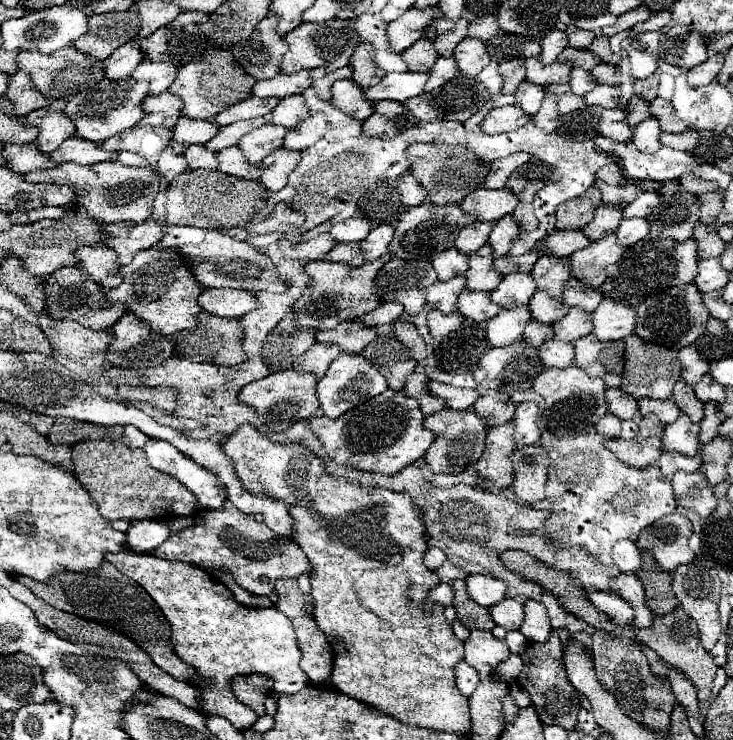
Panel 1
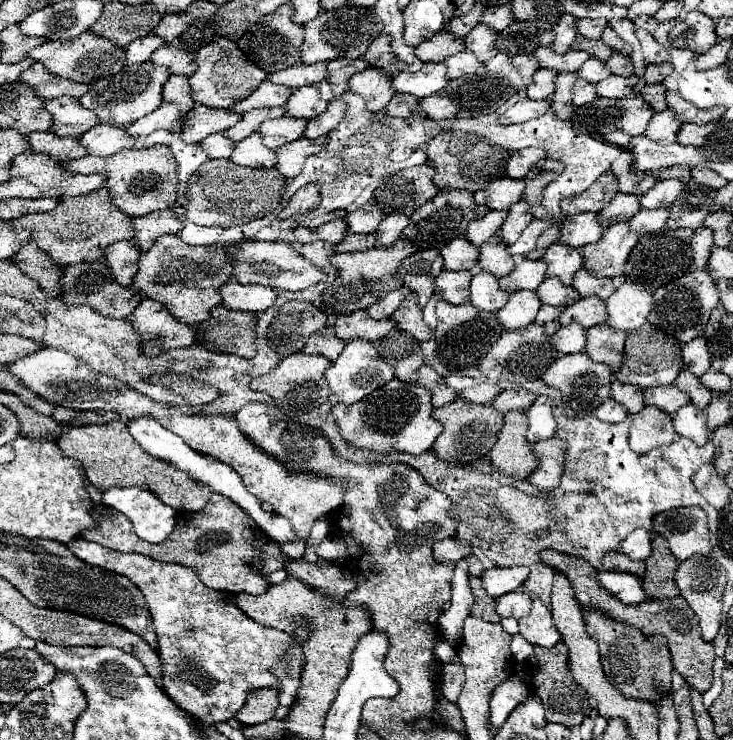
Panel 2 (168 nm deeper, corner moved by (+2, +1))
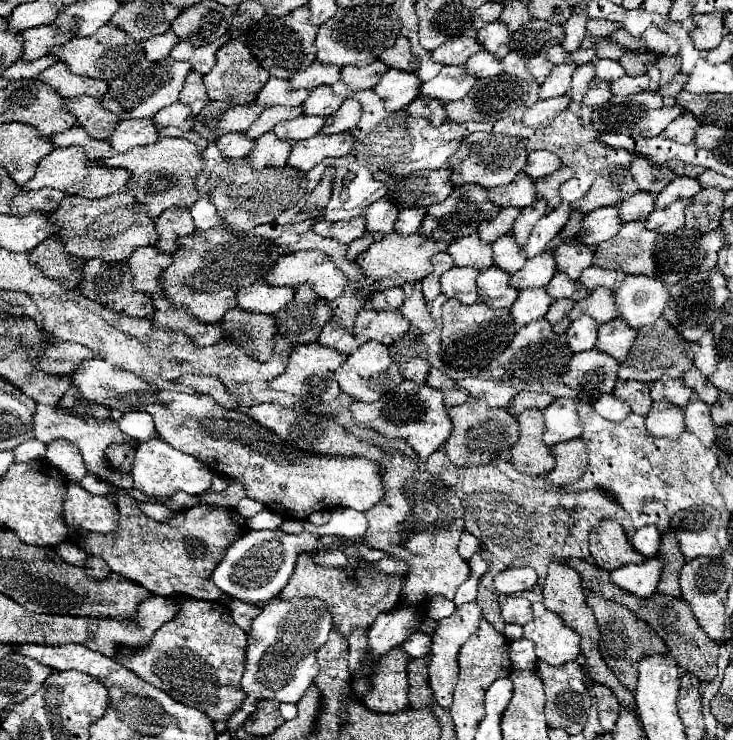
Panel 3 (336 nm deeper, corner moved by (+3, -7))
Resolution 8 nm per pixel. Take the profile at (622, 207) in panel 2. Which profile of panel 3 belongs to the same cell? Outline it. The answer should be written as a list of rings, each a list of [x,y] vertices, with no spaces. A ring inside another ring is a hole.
[[[644,191],[634,193],[632,197],[624,199],[618,205],[618,213],[620,213],[622,223],[628,223],[628,221],[644,221],[652,211],[654,211],[654,195],[648,195]]]

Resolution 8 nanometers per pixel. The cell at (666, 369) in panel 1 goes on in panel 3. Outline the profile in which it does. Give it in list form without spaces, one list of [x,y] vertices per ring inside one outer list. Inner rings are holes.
[[[660,317],[660,321],[656,321],[656,325],[650,325],[648,329],[638,331],[634,345],[628,353],[628,359],[618,369],[618,377],[624,381],[634,379],[634,381],[642,381],[642,383],[654,383],[662,375],[680,379],[692,367],[692,361],[688,361],[686,351],[688,351],[688,343],[668,325],[668,321],[664,321]]]

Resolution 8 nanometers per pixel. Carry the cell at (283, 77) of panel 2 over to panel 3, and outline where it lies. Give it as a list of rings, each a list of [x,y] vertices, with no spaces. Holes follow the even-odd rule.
[[[314,61],[306,71],[300,71],[290,79],[290,87],[310,91],[320,85],[334,85],[338,79],[340,79],[340,67],[320,65],[318,61]]]

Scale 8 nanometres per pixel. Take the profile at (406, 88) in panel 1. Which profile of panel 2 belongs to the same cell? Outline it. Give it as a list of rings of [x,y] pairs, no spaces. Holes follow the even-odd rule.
[[[425,63],[421,71],[409,73],[403,71],[393,79],[393,87],[399,93],[411,93],[419,99],[429,97],[449,85],[447,69],[443,63]]]

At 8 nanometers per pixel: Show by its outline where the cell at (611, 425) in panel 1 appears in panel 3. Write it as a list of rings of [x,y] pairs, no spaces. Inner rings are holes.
[[[604,395],[604,397],[600,397],[600,399],[594,403],[594,411],[596,411],[600,417],[608,419],[608,421],[620,423],[620,421],[624,421],[624,419],[628,417],[630,407],[628,407],[628,403],[620,401],[620,399],[612,397],[612,395]]]

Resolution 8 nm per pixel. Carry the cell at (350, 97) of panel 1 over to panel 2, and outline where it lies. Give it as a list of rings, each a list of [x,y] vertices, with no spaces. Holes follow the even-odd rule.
[[[369,67],[361,73],[355,73],[349,79],[349,87],[353,93],[359,93],[365,97],[369,111],[385,109],[391,97],[397,95],[397,91],[393,89],[393,79],[377,67]]]

